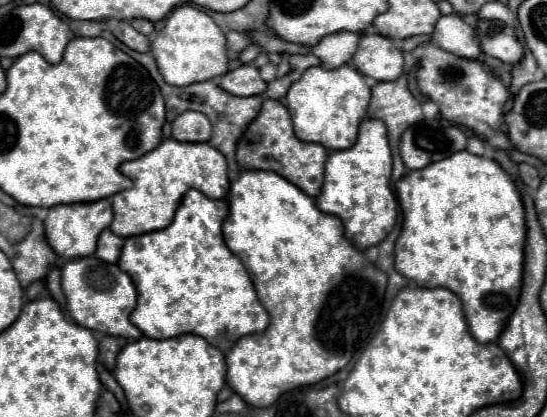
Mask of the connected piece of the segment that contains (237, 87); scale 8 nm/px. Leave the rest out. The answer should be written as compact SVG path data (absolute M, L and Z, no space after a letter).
M243 64L237 70L227 72L219 86L235 96L255 96L267 90L267 82L261 78L259 70L253 64Z

